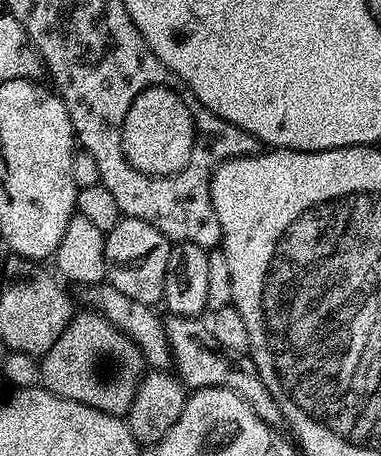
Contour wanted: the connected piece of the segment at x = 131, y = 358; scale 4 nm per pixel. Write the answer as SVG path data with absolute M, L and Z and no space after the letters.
M91 309L73 314L72 320L66 325L62 337L54 341L54 346L40 359L40 382L55 395L61 395L64 399L78 401L82 405L90 405L102 413L127 416L130 405L136 396L136 390L141 379L146 374L144 354L138 349L138 345L126 333L122 333L111 323L106 316Z

